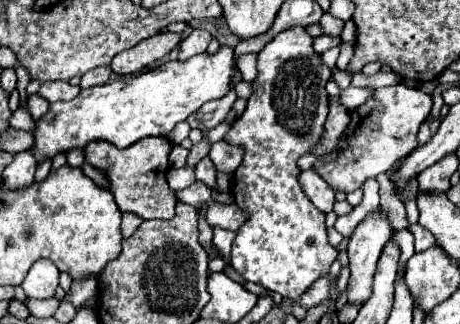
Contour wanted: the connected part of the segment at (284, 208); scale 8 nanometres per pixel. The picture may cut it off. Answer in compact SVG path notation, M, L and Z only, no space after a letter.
M292 27L292 29L286 29L286 31L278 33L278 35L258 53L258 63L256 63L256 67L258 67L258 77L256 77L254 83L252 83L252 95L250 95L250 99L248 99L248 107L246 107L246 111L242 113L242 117L240 117L238 121L234 121L234 125L230 127L230 131L228 131L226 137L224 137L226 143L236 145L236 147L242 147L242 151L244 151L242 163L240 163L238 169L234 171L234 187L232 187L232 193L234 193L236 205L246 213L246 221L244 221L244 225L238 229L238 235L236 235L236 239L234 239L234 243L232 243L230 265L232 265L246 281L258 283L258 285L262 285L262 287L266 287L266 289L270 289L270 291L280 293L282 297L298 299L310 285L314 285L320 277L324 277L324 275L328 273L330 265L332 265L332 263L336 261L336 257L338 257L336 247L332 247L332 245L328 243L326 225L324 225L326 215L324 215L320 209L316 209L316 207L312 205L312 201L308 199L308 195L304 193L304 189L302 189L302 185L300 185L300 181L298 181L298 175L300 175L298 159L300 159L302 155L312 153L312 149L318 147L320 141L322 141L322 137L324 137L324 123L326 123L326 117L328 117L328 103L330 103L330 97L328 97L328 93L326 93L324 87L326 87L326 83L328 83L328 79L330 79L332 73L330 73L330 67L322 63L320 55L314 53L314 49L312 49L312 37L304 31L304 27Z

